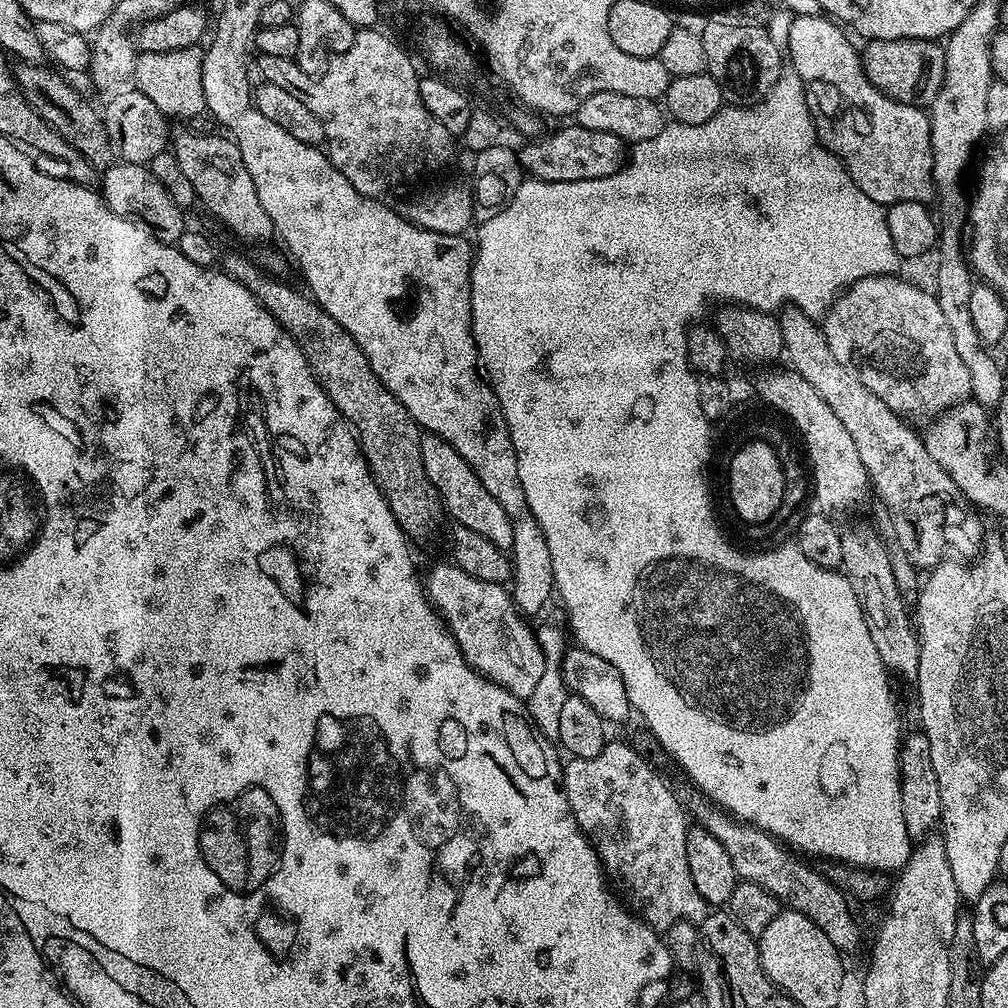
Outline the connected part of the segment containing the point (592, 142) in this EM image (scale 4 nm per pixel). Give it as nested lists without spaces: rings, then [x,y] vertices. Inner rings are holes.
[[[569,123],[569,128],[560,128],[557,132],[541,134],[529,139],[524,149],[520,148],[518,155],[523,171],[533,180],[546,182],[582,182],[594,178],[606,178],[620,171],[626,163],[626,141],[618,138],[618,134],[606,134],[606,130],[586,130],[581,124]]]

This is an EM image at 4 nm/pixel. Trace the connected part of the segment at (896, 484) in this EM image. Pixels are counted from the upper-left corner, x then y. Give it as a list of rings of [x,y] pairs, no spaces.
[[[788,306],[779,313],[778,319],[784,339],[784,356],[792,363],[789,364],[791,371],[806,378],[806,382],[810,382],[810,386],[818,390],[822,402],[826,402],[826,406],[834,410],[842,426],[846,426],[854,446],[858,449],[858,458],[862,458],[862,466],[866,466],[871,487],[875,495],[876,492],[880,495],[879,503],[888,512],[890,528],[896,531],[895,543],[906,554],[906,558],[916,565],[917,569],[931,570],[945,559],[944,548],[953,548],[960,555],[957,557],[960,558],[975,557],[986,540],[984,528],[976,517],[977,509],[968,503],[962,490],[954,486],[954,478],[950,478],[950,474],[946,474],[946,470],[942,470],[942,466],[938,466],[938,462],[930,458],[921,433],[907,428],[912,426],[897,416],[894,410],[890,410],[890,406],[886,406],[886,402],[882,402],[878,394],[866,390],[866,386],[862,386],[860,379],[848,371],[846,366],[842,366],[838,358],[834,358],[830,346],[826,346],[823,327],[813,317],[808,316],[798,307]]]

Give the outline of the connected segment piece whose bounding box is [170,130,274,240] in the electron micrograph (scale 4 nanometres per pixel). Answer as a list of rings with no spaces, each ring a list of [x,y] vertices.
[[[181,130],[170,140],[170,150],[178,158],[178,166],[186,174],[190,186],[194,186],[197,201],[216,220],[221,220],[240,240],[273,239],[274,229],[270,222],[270,214],[262,210],[262,202],[258,202],[258,190],[254,190],[254,178],[250,178],[250,170],[246,170],[246,162],[242,162],[242,150],[238,150],[236,141],[227,135],[218,136]]]

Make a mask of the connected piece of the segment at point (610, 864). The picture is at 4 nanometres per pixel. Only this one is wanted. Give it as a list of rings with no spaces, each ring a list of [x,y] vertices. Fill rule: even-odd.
[[[615,742],[605,744],[598,758],[572,758],[563,769],[564,792],[568,795],[570,810],[600,855],[607,879],[615,885],[621,897],[628,896],[631,911],[649,928],[657,930],[667,930],[680,921],[703,920],[710,905],[698,890],[694,890],[694,878],[690,878],[690,865],[686,862],[686,834],[690,820],[684,817],[684,808],[668,789],[667,782],[630,745]]]

